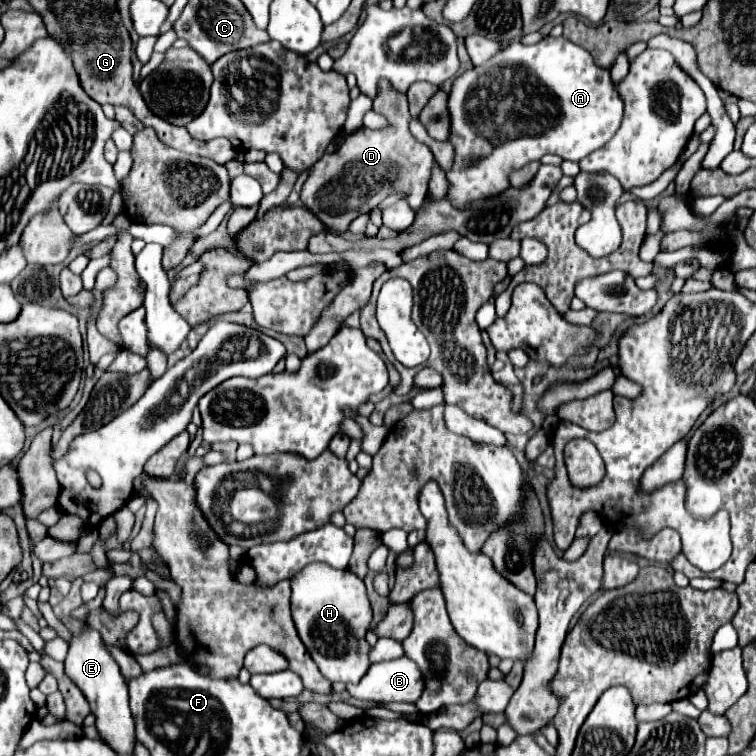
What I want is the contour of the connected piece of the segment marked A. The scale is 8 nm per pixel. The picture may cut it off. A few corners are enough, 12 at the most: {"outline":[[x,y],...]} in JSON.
{"outline":[[512,42],[448,94],[446,198],[580,162],[624,104],[584,48]]}

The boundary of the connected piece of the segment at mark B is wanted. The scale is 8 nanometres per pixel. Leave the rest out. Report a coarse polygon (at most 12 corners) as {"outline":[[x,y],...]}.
{"outline":[[410,658],[370,664],[348,692],[358,700],[416,704],[424,692]]}

